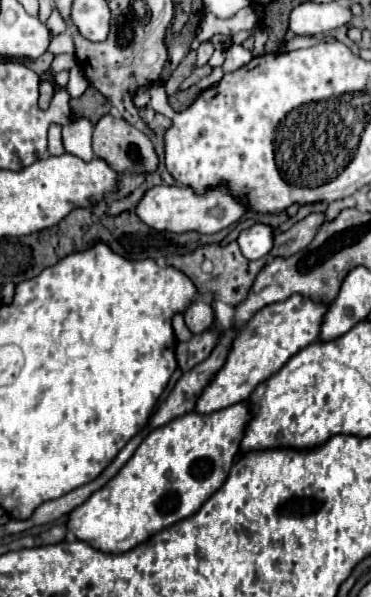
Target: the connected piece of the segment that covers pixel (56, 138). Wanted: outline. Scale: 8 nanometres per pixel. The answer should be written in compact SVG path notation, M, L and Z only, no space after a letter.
M51 125L51 127L49 127L49 153L51 153L51 155L63 155L61 127L59 127L59 125Z

